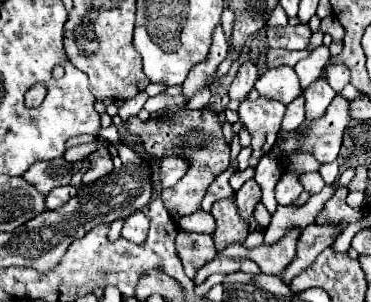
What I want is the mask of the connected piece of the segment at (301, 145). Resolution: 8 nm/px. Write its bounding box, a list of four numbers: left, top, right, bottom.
[273,94,351,162]

